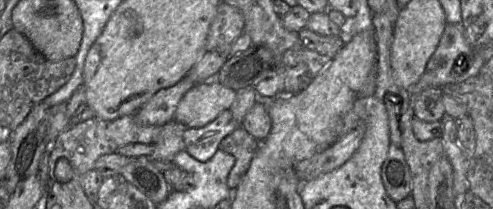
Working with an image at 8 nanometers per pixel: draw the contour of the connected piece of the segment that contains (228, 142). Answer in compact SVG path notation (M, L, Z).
M238 125L221 141L219 148L235 158L235 163L227 177L227 185L230 189L235 190L239 185L260 144L261 142L249 134L242 125Z

